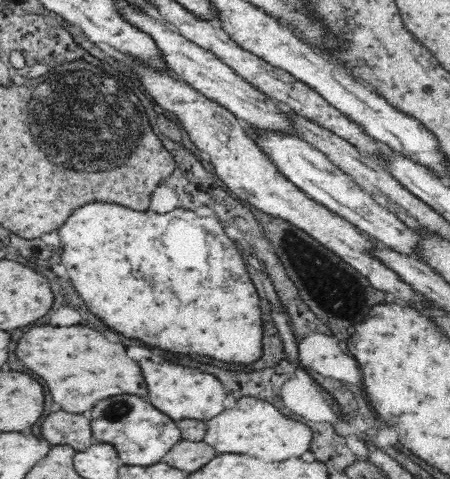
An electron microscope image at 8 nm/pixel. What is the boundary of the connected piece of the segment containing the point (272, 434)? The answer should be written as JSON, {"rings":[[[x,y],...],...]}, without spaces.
{"rings":[[[242,397],[236,399],[235,407],[232,409],[226,408],[218,415],[206,422],[206,435],[204,442],[214,448],[217,454],[228,453],[244,453],[244,455],[252,455],[252,457],[264,457],[264,460],[284,461],[290,457],[302,457],[306,451],[310,449],[312,443],[312,431],[308,425],[290,419],[286,415],[282,415],[274,405],[262,399],[254,399],[254,397]]]}

